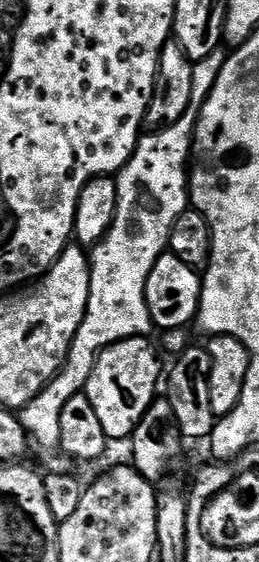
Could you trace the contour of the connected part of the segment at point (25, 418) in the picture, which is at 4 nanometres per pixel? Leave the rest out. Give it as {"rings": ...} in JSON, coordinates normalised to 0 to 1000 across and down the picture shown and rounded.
{"rings":[[[861,85],[830,87],[811,91],[811,98],[795,98],[795,105],[745,114],[749,162],[734,162],[734,190],[718,190],[718,205],[703,205],[703,212],[687,212],[687,219],[672,219],[653,230],[610,230],[544,242],[486,297],[471,297],[463,306],[444,310],[456,368],[440,375],[440,397],[421,404],[417,416],[363,438],[347,450],[355,466],[347,532],[332,546],[332,560],[317,568],[317,582],[301,582],[301,596],[286,596],[263,637],[251,639],[224,667],[208,667],[208,674],[193,674],[185,687],[147,703],[131,703],[131,710],[116,710],[116,717],[100,717],[69,735],[85,760],[104,767],[120,790],[135,797],[143,792],[154,799],[228,801],[239,781],[239,730],[255,726],[266,710],[286,710],[286,703],[324,696],[371,635],[398,621],[490,600],[571,600],[591,591],[595,580],[579,568],[579,553],[564,546],[556,523],[564,496],[579,496],[579,482],[595,482],[595,468],[645,445],[656,411],[687,383],[703,383],[710,374],[730,370],[726,317],[741,278],[741,240],[757,235],[757,210],[772,206],[780,190],[865,117],[873,107],[865,93]]]}

